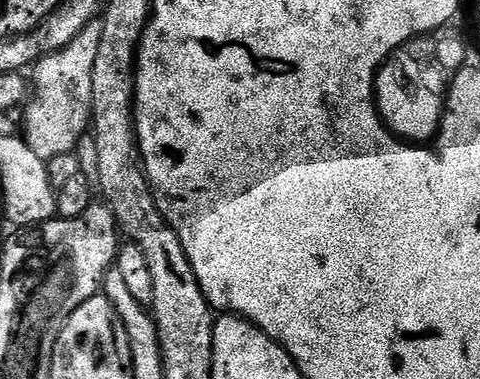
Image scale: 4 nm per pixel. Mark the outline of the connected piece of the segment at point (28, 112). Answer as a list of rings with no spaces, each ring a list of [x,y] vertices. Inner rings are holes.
[[[97,18],[84,27],[82,34],[70,42],[70,46],[62,46],[62,50],[46,54],[34,65],[34,95],[27,101],[24,112],[24,132],[22,138],[45,162],[58,158],[58,154],[75,152],[78,140],[89,131],[92,122],[93,75],[94,61],[98,55],[98,45],[102,43],[102,19]]]

